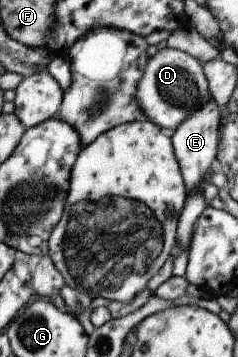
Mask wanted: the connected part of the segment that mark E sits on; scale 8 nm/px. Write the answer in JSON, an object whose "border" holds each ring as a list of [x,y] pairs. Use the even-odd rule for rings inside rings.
{"border":[[[209,98],[198,110],[190,113],[171,133],[172,144],[186,185],[186,191],[199,188],[210,174],[211,161],[218,152],[220,117],[217,102]]]}

